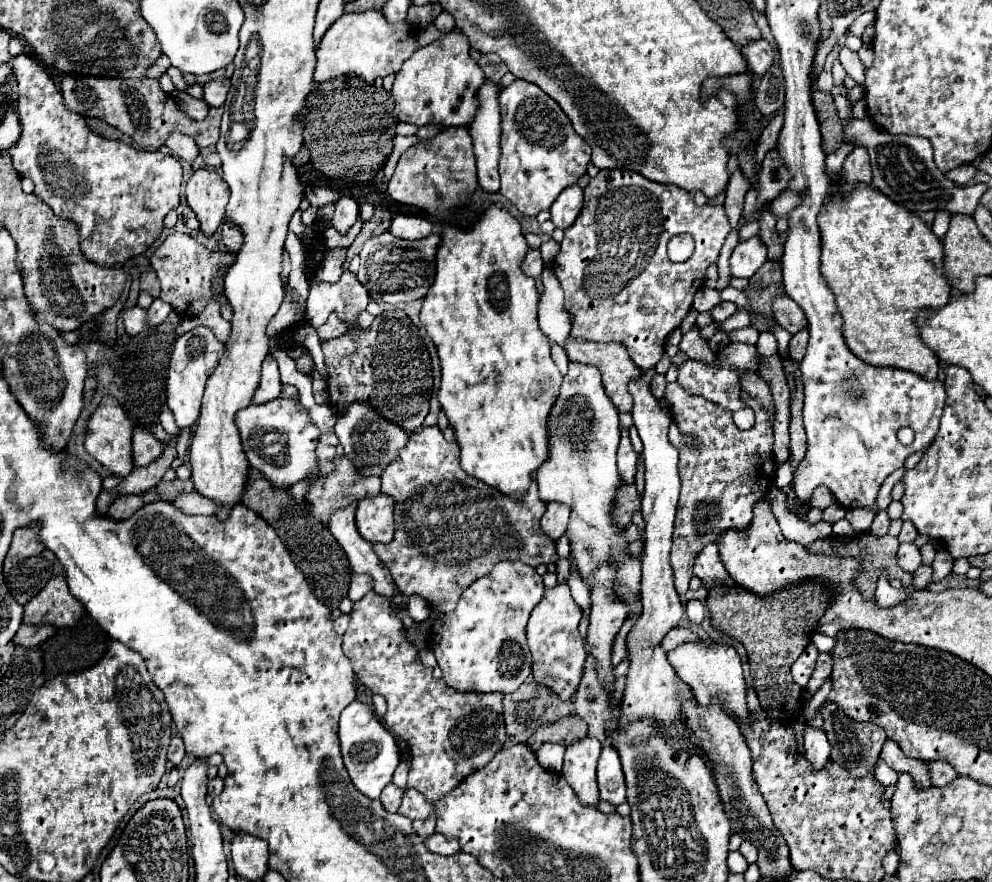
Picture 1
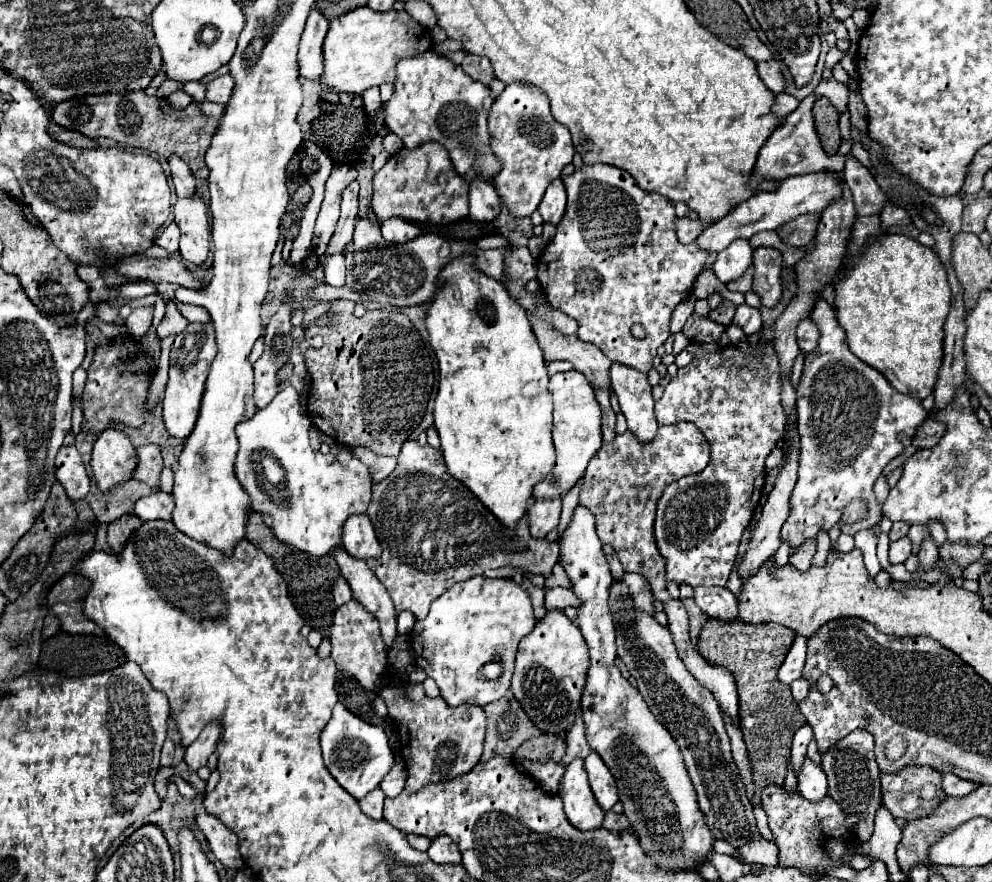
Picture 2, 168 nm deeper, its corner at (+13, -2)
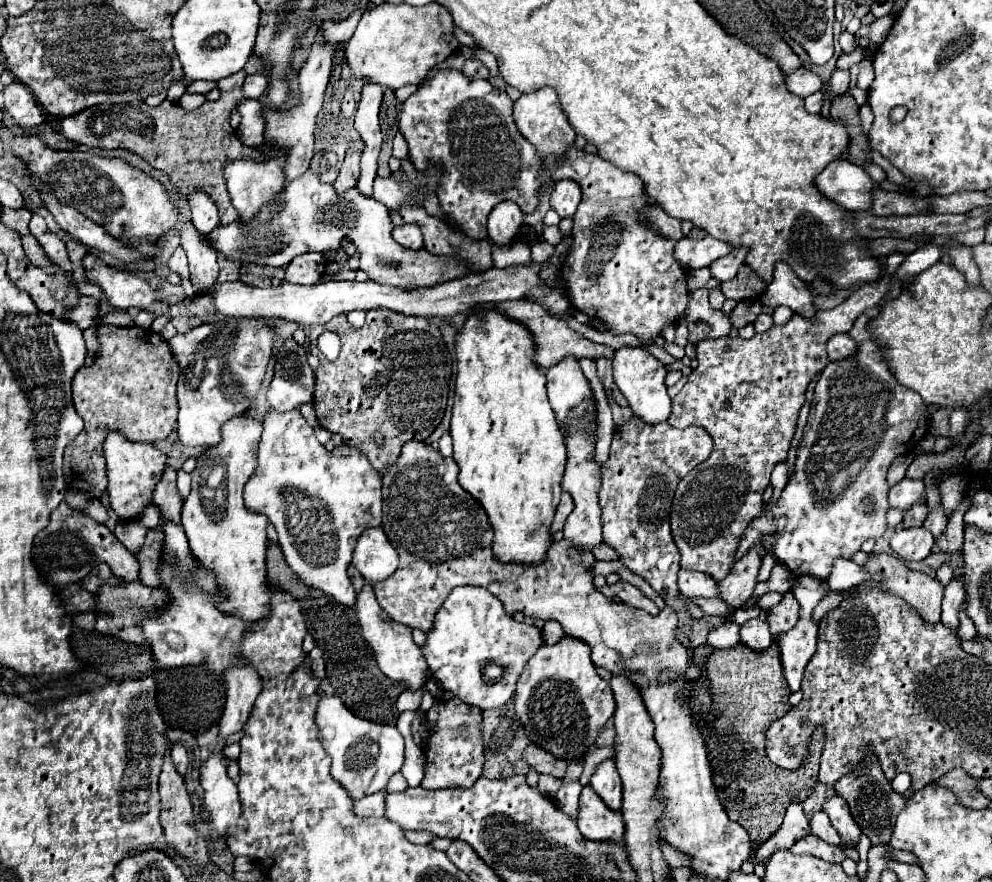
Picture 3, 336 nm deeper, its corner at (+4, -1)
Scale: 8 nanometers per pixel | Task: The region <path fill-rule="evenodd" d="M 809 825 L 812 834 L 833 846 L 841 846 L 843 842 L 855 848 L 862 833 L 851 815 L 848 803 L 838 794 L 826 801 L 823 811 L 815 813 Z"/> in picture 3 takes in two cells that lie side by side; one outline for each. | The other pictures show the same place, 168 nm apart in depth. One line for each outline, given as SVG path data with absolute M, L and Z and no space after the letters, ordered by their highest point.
M838 794L834 795L826 801L823 812L828 815L832 826L840 835L841 842L855 848L860 841L862 830L854 821L846 800Z
M823 811L815 813L815 815L809 821L809 825L811 828L811 833L816 837L820 837L822 841L826 841L829 845L839 845L841 846L840 835L832 826L828 815Z

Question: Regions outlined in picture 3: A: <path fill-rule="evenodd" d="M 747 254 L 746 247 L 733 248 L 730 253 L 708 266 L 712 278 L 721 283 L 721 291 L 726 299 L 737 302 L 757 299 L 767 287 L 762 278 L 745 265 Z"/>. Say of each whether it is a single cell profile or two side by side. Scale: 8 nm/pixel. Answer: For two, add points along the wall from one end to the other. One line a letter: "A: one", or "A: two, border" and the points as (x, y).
A: two, border (744, 264), (738, 268), (732, 278), (725, 280), (721, 284)

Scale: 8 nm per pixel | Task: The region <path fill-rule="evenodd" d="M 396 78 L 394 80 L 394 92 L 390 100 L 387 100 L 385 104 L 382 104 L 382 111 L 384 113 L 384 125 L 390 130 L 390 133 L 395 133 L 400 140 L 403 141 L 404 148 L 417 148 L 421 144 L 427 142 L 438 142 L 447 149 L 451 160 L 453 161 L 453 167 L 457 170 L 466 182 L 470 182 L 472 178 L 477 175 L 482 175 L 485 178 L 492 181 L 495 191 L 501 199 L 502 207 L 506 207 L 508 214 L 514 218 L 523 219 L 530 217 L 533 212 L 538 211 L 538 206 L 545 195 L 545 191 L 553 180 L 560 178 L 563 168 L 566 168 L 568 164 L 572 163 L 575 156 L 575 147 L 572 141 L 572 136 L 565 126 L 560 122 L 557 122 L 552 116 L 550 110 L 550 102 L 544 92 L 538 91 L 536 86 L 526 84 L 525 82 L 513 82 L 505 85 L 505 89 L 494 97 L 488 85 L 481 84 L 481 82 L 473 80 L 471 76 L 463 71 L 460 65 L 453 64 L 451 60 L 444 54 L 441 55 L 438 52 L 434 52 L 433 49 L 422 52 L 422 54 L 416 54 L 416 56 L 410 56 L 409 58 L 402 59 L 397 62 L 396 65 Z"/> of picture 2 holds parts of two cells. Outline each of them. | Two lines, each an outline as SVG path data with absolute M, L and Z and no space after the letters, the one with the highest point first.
M433 49L402 59L397 62L395 70L393 95L381 108L384 113L384 125L391 131L390 133L395 133L403 141L404 148L412 149L427 142L438 142L447 149L453 167L466 182L470 182L477 175L492 181L492 176L499 173L501 164L490 148L487 122L494 94L488 85L473 80L460 65L453 64L445 54L441 55Z
M513 82L494 97L488 115L490 148L501 164L492 184L502 207L514 218L530 217L538 211L545 191L553 180L560 178L563 168L572 163L575 147L565 126L552 116L550 102L544 92L525 82Z

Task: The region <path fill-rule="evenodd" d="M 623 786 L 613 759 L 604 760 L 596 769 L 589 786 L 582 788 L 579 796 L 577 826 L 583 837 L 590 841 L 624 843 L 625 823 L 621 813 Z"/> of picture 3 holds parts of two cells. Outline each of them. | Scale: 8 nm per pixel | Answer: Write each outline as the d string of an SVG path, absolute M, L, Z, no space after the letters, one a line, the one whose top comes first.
M613 759L604 760L598 765L594 775L591 777L589 786L611 811L621 810L623 786Z
M590 786L582 788L576 822L580 833L590 841L624 843L625 823L621 810L611 811Z

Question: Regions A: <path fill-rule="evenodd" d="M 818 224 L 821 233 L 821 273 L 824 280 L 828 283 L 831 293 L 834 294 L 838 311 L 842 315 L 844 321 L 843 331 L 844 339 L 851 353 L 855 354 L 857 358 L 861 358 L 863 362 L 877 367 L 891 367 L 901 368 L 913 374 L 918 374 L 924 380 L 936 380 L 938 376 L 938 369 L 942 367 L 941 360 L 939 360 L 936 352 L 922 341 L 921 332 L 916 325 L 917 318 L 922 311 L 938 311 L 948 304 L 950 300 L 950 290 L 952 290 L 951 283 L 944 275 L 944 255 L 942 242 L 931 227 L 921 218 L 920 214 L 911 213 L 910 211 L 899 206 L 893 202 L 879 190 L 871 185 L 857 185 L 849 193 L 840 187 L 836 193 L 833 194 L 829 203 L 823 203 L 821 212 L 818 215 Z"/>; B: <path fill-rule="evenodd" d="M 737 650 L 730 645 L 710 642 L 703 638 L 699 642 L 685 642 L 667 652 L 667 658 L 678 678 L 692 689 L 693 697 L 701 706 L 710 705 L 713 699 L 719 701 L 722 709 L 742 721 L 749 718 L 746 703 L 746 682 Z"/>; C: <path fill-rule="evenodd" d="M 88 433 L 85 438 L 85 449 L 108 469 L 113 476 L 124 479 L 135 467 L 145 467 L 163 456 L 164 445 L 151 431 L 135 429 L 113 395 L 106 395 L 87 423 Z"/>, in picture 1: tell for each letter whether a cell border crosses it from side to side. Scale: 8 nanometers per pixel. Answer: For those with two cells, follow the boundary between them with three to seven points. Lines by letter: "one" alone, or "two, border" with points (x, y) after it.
A: one
B: one
C: two, border (134, 428), (131, 437), (131, 450), (135, 466)

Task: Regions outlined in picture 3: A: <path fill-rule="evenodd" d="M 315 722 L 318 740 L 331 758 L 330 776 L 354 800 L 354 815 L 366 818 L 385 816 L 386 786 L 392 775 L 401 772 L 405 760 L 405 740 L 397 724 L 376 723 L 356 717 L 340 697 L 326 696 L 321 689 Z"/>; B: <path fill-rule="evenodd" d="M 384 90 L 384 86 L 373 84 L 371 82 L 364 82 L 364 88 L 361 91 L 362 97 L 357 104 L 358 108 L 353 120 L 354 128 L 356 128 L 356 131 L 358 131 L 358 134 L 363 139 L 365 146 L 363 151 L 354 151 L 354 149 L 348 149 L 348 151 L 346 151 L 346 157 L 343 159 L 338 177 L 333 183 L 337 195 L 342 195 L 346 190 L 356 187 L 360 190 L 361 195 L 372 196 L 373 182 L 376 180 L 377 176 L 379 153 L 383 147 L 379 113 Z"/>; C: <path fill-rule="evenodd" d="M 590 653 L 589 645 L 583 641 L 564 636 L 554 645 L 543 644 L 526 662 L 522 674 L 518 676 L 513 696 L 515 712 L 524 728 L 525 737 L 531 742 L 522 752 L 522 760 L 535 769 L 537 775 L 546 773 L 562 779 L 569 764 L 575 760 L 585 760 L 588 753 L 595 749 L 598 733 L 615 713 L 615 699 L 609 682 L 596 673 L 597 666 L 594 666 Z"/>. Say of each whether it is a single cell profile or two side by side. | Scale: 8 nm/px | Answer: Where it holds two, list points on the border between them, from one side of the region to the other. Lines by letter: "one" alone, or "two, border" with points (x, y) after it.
A: two, border (384, 790), (378, 790), (354, 800)
B: two, border (363, 151), (360, 154), (360, 172), (356, 186)
C: two, border (531, 744), (542, 747), (555, 757), (562, 758), (568, 764)

